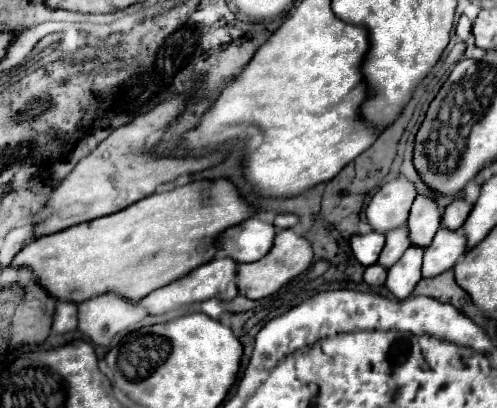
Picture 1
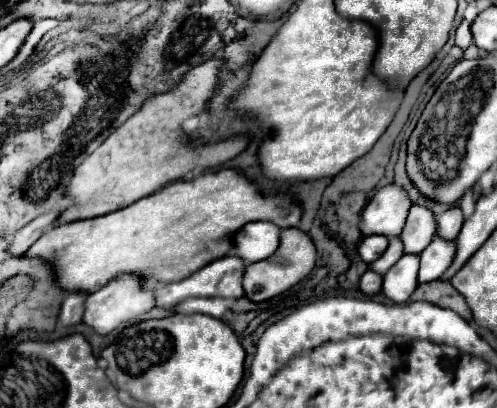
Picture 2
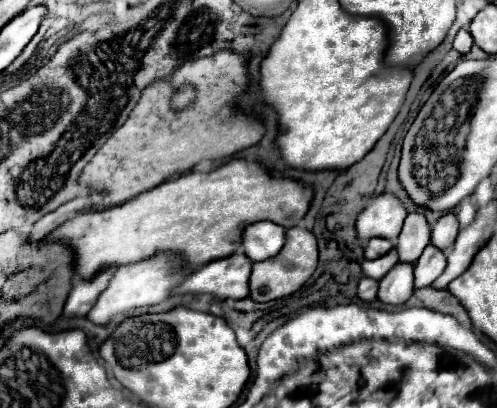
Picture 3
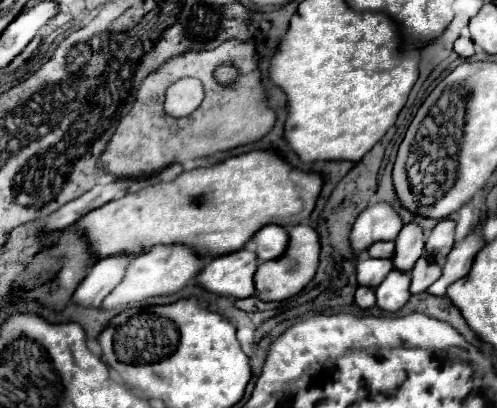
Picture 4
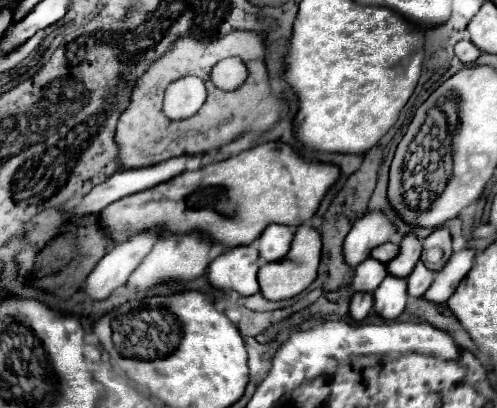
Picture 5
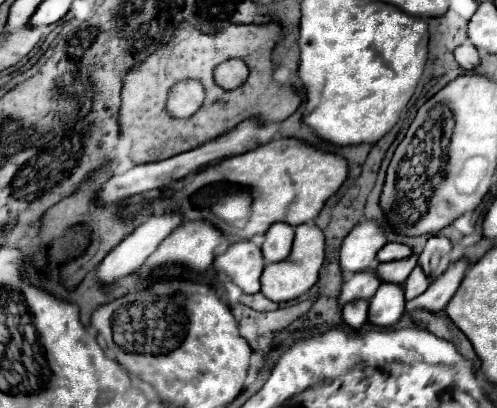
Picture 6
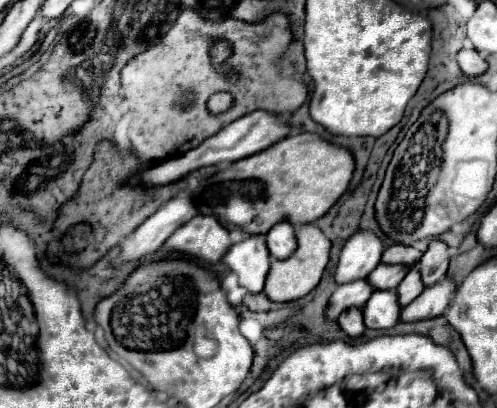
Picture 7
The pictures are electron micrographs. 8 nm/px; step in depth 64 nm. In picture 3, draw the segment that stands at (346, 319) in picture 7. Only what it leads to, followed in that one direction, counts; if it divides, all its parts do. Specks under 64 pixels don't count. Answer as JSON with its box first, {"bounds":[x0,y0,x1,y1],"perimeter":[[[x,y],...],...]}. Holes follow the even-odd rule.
{"bounds":[358,278,378,302],"perimeter":[[[360,278],[360,284],[358,284],[358,296],[364,300],[364,302],[372,302],[378,294],[378,280],[372,280],[372,278]]]}

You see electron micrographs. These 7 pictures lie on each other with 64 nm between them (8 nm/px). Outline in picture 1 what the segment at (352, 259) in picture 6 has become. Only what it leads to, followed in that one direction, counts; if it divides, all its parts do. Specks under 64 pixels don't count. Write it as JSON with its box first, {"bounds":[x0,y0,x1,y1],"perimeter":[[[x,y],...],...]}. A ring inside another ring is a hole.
{"bounds":[366,176,416,232],"perimeter":[[[406,176],[390,180],[370,200],[366,208],[368,224],[376,232],[388,232],[402,226],[408,220],[408,212],[416,196],[416,186]]]}

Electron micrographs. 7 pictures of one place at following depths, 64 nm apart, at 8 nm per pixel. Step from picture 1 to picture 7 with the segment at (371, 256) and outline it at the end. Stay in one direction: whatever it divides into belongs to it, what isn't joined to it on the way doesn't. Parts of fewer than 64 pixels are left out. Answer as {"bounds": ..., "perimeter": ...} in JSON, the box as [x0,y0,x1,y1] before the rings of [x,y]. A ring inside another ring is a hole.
{"bounds":[382,244,422,266],"perimeter":[[[392,244],[382,252],[382,262],[384,264],[404,264],[404,266],[414,266],[420,260],[422,252],[418,252],[412,246],[404,244]]]}

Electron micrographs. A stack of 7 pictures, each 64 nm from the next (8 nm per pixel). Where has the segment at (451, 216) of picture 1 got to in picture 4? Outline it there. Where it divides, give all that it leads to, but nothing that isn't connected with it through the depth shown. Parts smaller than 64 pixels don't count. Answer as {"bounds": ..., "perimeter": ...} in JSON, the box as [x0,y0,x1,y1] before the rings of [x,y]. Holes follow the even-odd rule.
{"bounds":[426,218,456,264],"perimeter":[[[444,218],[436,224],[436,228],[430,232],[430,236],[426,240],[426,252],[431,254],[428,257],[440,260],[440,264],[442,264],[446,254],[452,250],[454,230],[456,230],[456,222],[452,218]]]}

